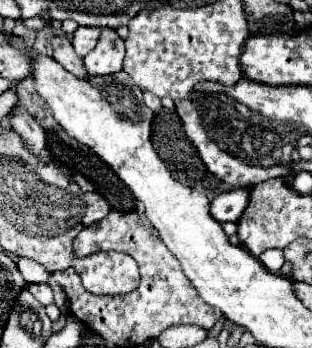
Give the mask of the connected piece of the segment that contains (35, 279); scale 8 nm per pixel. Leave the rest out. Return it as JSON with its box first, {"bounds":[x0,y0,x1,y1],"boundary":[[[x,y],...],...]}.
{"bounds":[16,257,50,283],"boundary":[[[18,257],[16,265],[18,265],[22,277],[24,277],[28,283],[46,283],[48,277],[50,277],[50,273],[48,273],[40,263],[36,263],[36,261],[32,261],[32,259]]]}

